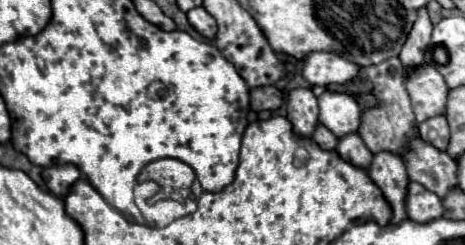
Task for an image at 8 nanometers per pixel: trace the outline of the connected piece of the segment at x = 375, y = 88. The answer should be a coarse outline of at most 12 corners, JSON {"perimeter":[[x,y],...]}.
{"perimeter":[[399,58],[325,88],[373,94],[357,132],[371,152],[403,154],[417,122]]}

